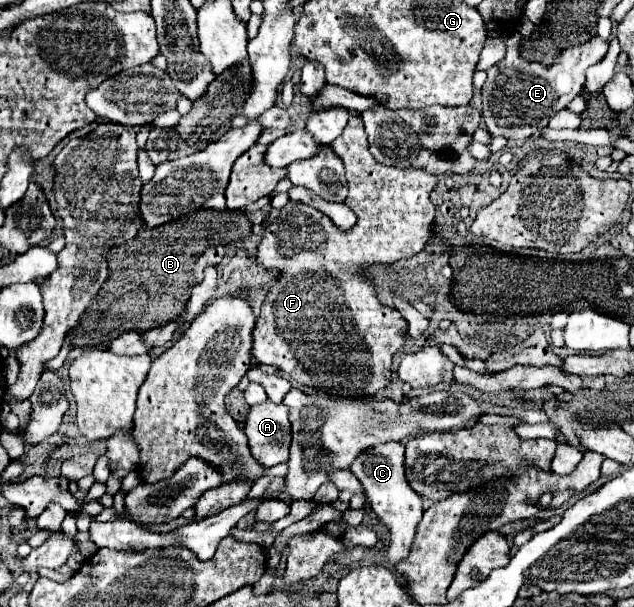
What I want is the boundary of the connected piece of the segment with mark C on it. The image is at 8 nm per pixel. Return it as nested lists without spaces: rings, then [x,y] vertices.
[[[385,443],[385,445],[375,445],[363,451],[355,463],[351,465],[351,471],[355,477],[361,481],[369,505],[375,509],[377,517],[389,527],[391,531],[391,543],[389,543],[389,561],[395,565],[399,559],[405,557],[405,553],[411,547],[411,527],[415,527],[421,521],[423,515],[423,499],[419,493],[407,485],[405,477],[405,447],[401,443]]]

